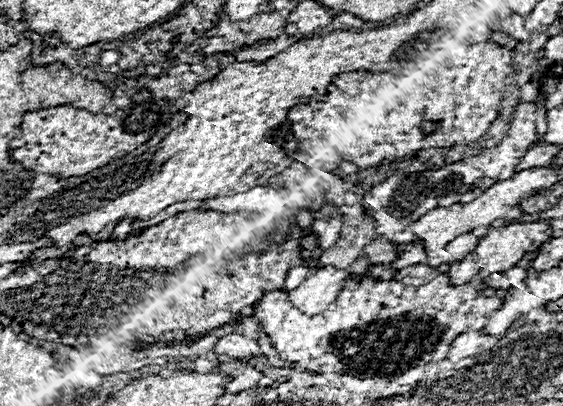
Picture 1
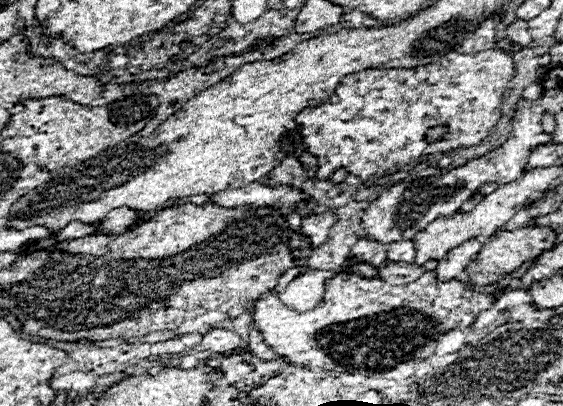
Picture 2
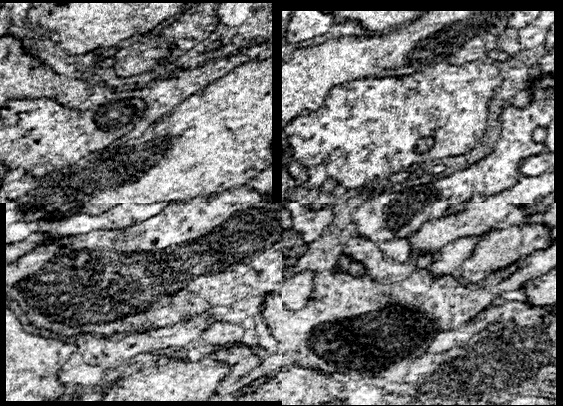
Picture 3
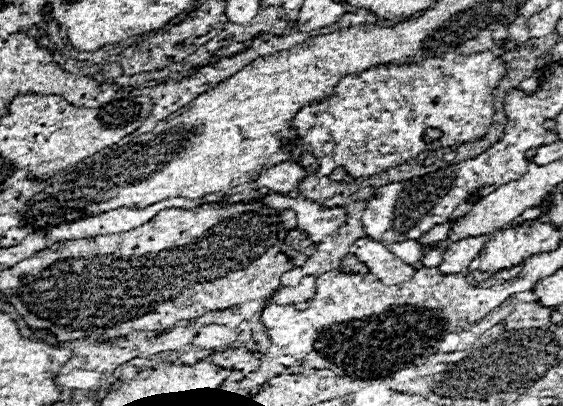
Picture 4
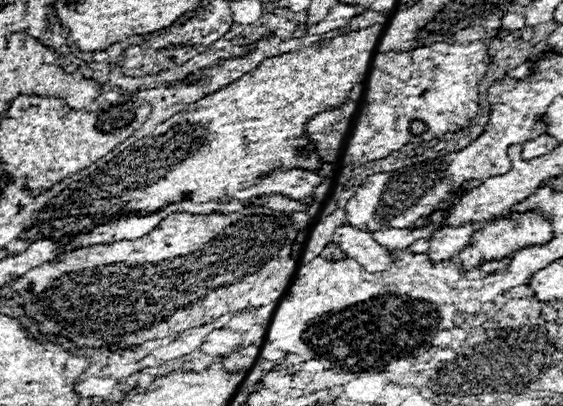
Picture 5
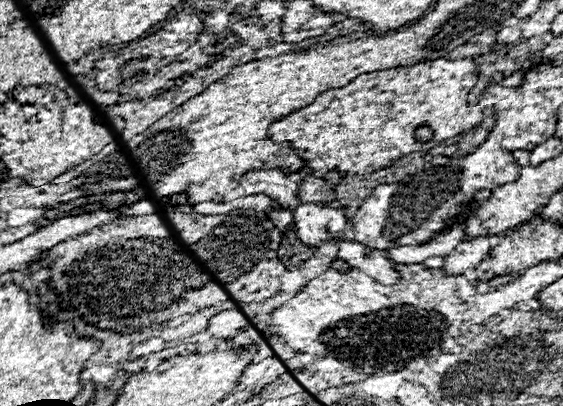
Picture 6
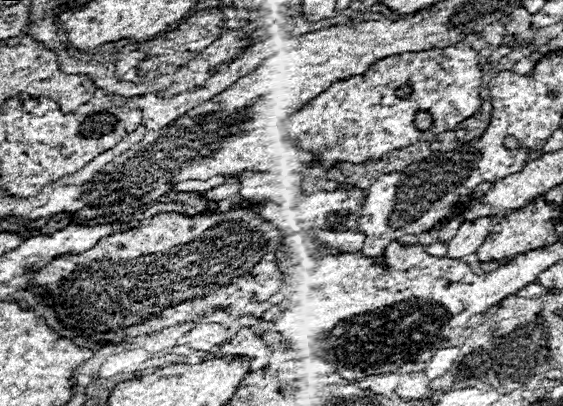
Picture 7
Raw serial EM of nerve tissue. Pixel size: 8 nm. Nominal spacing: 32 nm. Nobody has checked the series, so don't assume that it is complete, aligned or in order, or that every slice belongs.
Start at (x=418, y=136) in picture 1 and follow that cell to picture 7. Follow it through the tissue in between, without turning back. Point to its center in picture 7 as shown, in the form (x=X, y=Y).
(x=359, y=120)

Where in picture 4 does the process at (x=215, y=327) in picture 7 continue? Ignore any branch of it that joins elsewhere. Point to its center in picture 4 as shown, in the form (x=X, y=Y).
(x=214, y=337)

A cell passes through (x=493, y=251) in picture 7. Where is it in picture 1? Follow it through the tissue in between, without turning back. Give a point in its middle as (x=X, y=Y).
(x=505, y=247)

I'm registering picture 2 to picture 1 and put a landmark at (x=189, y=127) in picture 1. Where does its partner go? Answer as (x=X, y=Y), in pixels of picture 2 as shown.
(x=181, y=119)

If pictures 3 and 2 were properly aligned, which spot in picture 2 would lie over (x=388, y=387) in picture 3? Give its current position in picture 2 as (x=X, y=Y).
(x=395, y=388)

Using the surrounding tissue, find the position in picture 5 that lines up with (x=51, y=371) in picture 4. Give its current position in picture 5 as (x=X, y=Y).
(x=67, y=379)

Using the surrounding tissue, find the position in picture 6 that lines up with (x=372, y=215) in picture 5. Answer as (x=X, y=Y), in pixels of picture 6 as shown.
(x=380, y=232)

